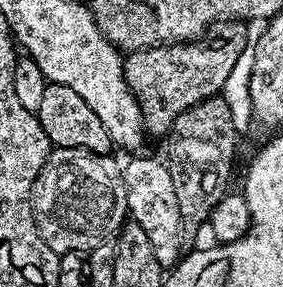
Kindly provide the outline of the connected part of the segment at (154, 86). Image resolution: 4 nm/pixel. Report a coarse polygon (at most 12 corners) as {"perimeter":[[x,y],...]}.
{"perimeter":[[241,20],[134,57],[153,126],[224,91],[247,48]]}

